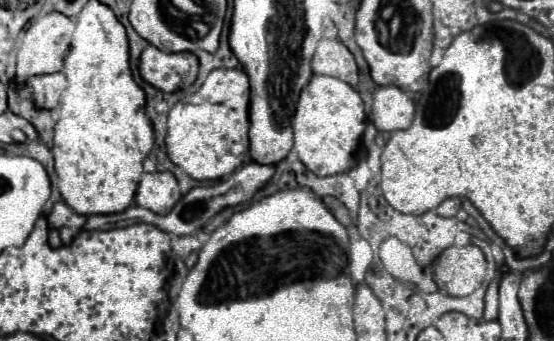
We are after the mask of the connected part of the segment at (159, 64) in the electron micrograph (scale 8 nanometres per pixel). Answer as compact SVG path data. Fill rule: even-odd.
M147 45L139 59L139 75L159 91L187 89L197 79L199 61L193 53L163 53Z

